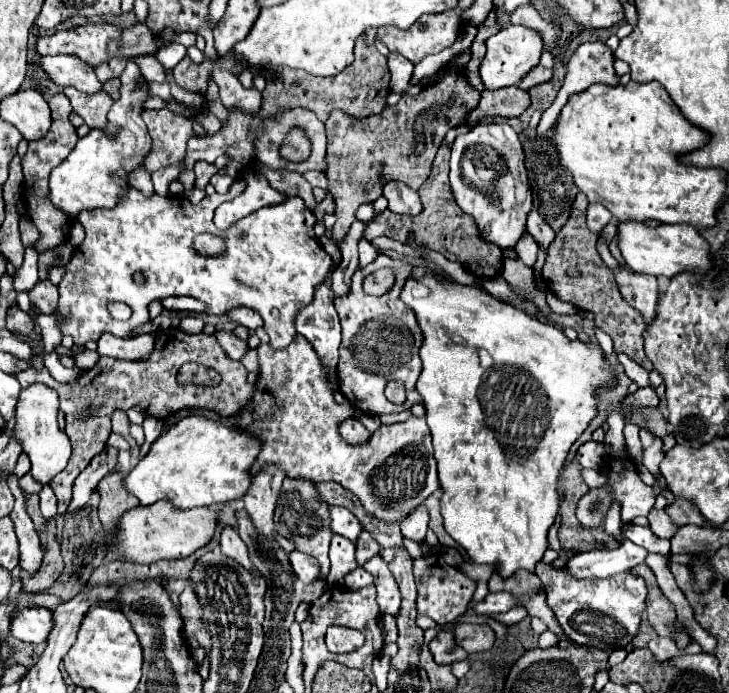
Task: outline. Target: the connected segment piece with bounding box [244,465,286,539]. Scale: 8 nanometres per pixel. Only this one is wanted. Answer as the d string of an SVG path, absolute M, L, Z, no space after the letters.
M266 465L252 479L252 485L246 491L246 495L244 495L244 505L246 505L248 517L252 519L256 529L262 535L270 537L270 539L276 533L272 515L274 515L276 499L278 499L278 493L280 493L284 477L286 477L286 473L280 467Z

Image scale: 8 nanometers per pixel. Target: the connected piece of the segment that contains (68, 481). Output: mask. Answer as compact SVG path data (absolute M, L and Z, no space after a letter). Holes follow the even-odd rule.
M170 329L170 335L154 337L154 351L148 359L142 361L120 361L110 357L100 357L98 363L82 371L74 383L58 383L48 369L34 371L26 369L16 375L22 387L30 387L32 383L44 383L58 391L60 395L60 411L66 415L66 435L72 443L72 457L64 471L60 471L48 485L58 497L58 515L62 515L72 499L72 483L80 475L80 471L90 463L90 459L104 451L106 441L112 433L110 419L116 409L128 411L130 407L142 407L146 415L156 419L166 419L168 415L186 409L186 407L202 407L202 409L218 409L224 417L236 415L246 403L250 403L254 395L254 385L248 385L248 373L240 361L230 359L216 341L216 335L188 335L182 329ZM188 363L200 363L212 367L220 373L222 381L216 387L184 387L176 381L178 369Z

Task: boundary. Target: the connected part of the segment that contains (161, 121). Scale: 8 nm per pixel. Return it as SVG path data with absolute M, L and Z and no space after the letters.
M168 109L144 111L144 123L152 137L152 151L146 157L146 171L154 173L160 167L182 163L186 153L186 141L192 137L192 123L182 115L174 115Z

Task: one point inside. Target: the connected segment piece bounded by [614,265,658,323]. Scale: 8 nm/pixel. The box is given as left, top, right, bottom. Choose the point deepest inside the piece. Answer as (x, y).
(641, 292)

